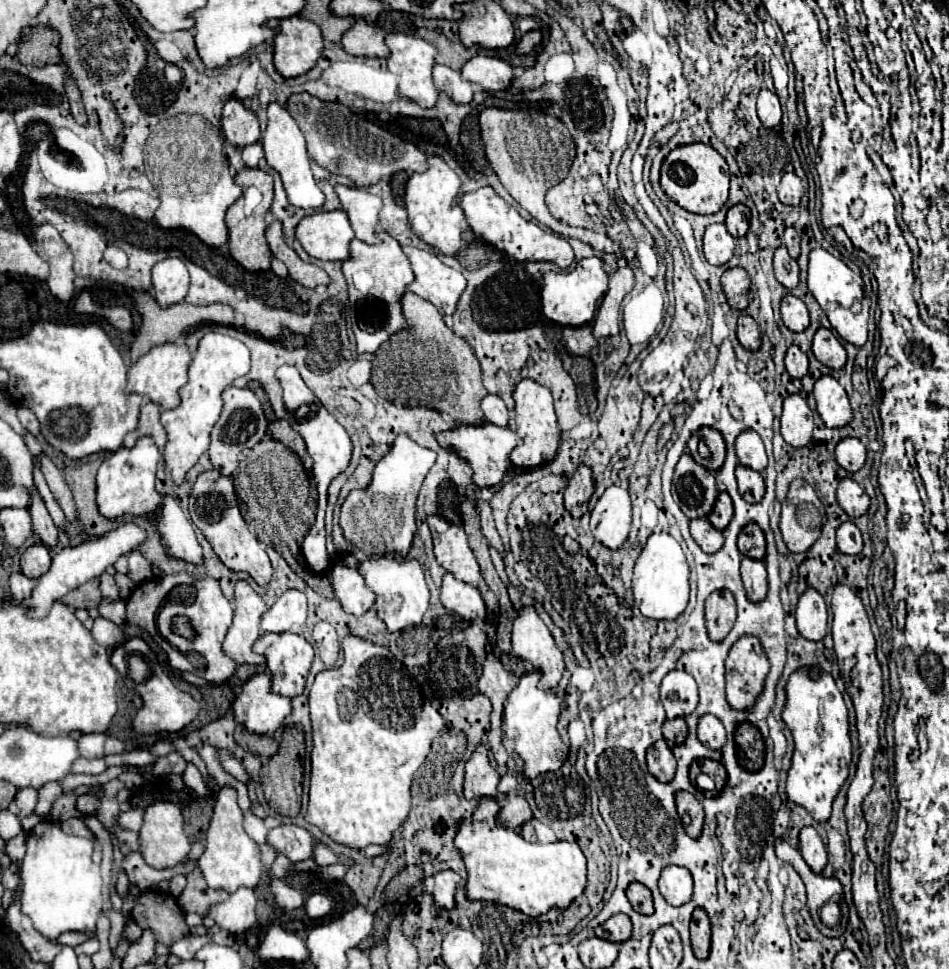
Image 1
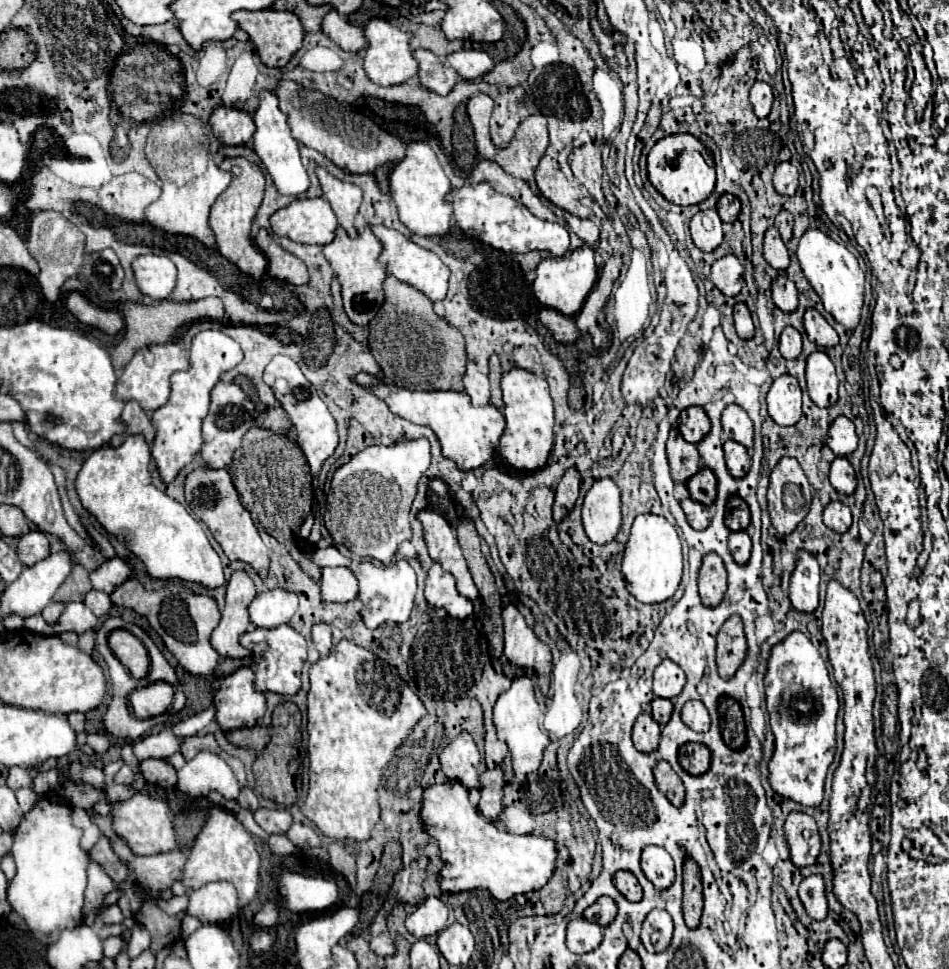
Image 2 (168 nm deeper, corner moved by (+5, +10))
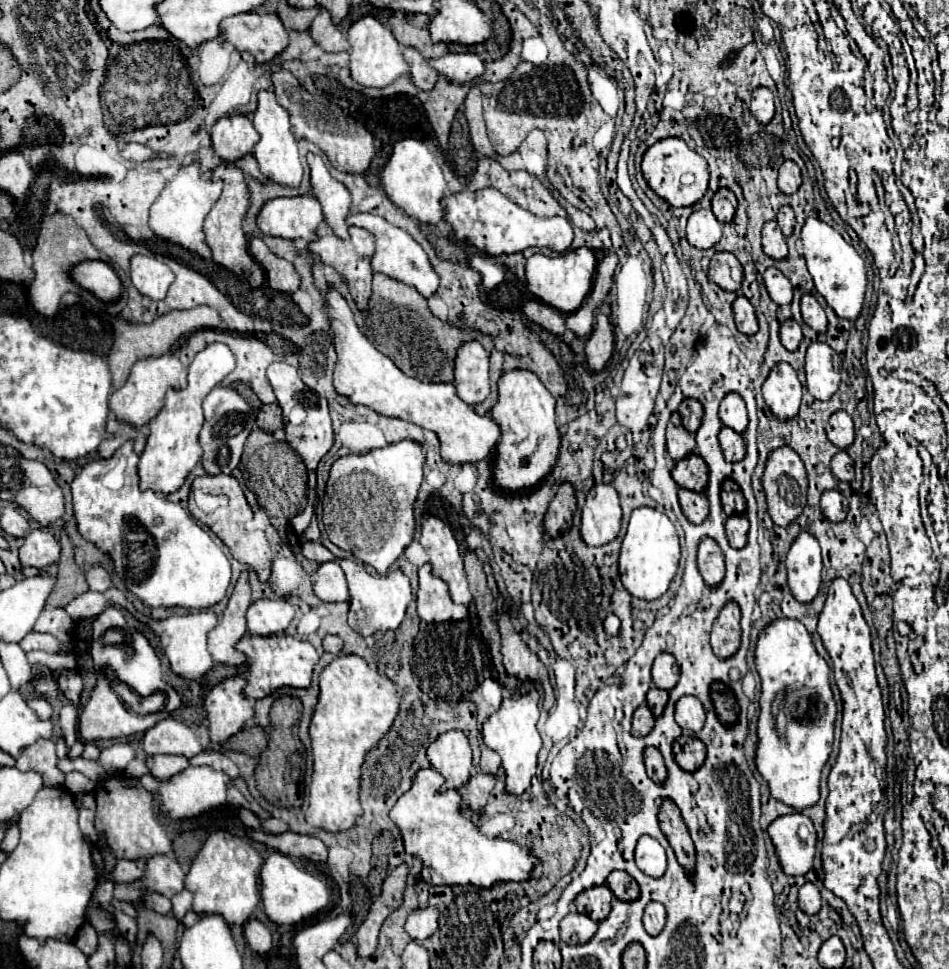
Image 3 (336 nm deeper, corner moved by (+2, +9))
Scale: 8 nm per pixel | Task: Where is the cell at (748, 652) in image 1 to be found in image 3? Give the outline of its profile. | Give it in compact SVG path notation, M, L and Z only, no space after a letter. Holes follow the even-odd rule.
M729 603L721 609L711 629L711 647L719 659L729 659L741 645L741 611L737 603Z

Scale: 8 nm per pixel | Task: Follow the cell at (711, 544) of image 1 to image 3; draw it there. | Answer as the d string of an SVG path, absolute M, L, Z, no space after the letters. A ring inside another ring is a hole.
M679 489L679 503L681 503L685 517L695 525L705 521L705 517L709 515L709 501L707 501L705 493Z

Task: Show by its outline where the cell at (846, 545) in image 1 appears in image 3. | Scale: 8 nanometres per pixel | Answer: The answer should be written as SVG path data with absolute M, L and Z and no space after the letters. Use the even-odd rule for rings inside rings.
M825 491L823 497L821 497L821 509L823 509L823 515L833 521L833 523L841 523L845 517L847 517L847 511L849 511L849 503L847 499L837 491Z

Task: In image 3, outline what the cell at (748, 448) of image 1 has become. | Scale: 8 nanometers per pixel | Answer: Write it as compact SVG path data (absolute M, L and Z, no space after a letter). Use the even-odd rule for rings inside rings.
M737 393L725 395L725 399L721 401L721 407L719 407L719 417L725 427L731 427L737 433L745 433L745 427L749 425L745 401Z

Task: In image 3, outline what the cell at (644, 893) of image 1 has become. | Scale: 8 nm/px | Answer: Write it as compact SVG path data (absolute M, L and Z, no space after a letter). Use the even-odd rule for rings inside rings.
M613 871L607 877L607 887L613 891L613 895L621 901L635 901L639 897L637 881L625 873L625 871Z

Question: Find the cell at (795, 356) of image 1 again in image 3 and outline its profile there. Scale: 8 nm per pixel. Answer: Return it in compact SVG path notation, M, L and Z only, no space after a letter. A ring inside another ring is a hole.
M787 319L787 321L781 325L779 337L781 337L781 343L783 343L783 347L785 347L787 351L797 351L799 343L803 341L803 333L801 333L799 323L795 323L793 319Z

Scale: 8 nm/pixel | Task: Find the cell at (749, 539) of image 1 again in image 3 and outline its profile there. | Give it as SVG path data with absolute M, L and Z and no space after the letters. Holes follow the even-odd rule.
M725 479L721 485L721 503L727 515L743 515L747 509L747 503L739 485L731 479Z

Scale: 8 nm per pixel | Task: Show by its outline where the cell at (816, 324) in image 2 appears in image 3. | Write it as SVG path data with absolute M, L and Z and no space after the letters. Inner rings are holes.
M803 295L801 299L801 313L803 313L803 321L815 329L817 333L827 333L827 317L823 307L817 303L817 299L813 295Z

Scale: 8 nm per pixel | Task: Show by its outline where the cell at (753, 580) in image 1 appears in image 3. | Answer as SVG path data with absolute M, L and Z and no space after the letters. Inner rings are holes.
M733 515L725 523L727 539L733 549L741 549L747 543L747 533L749 533L749 521L745 515Z

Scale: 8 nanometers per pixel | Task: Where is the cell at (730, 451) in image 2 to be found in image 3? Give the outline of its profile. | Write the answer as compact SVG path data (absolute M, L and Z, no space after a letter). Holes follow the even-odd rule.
M723 427L721 433L719 433L719 441L721 441L723 455L725 455L725 459L729 463L737 463L737 461L741 461L745 457L745 441L733 429Z

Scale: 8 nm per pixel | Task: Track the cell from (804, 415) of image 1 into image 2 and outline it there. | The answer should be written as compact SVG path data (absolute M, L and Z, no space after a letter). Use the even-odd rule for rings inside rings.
M790 374L778 376L768 394L768 414L780 426L794 426L802 416L802 392L798 380Z

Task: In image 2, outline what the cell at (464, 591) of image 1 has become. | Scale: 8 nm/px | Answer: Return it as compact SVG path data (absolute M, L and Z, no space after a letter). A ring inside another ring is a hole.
M432 564L428 570L424 596L430 606L446 610L452 618L468 618L472 614L472 602L458 594L454 576L444 572L438 564Z

